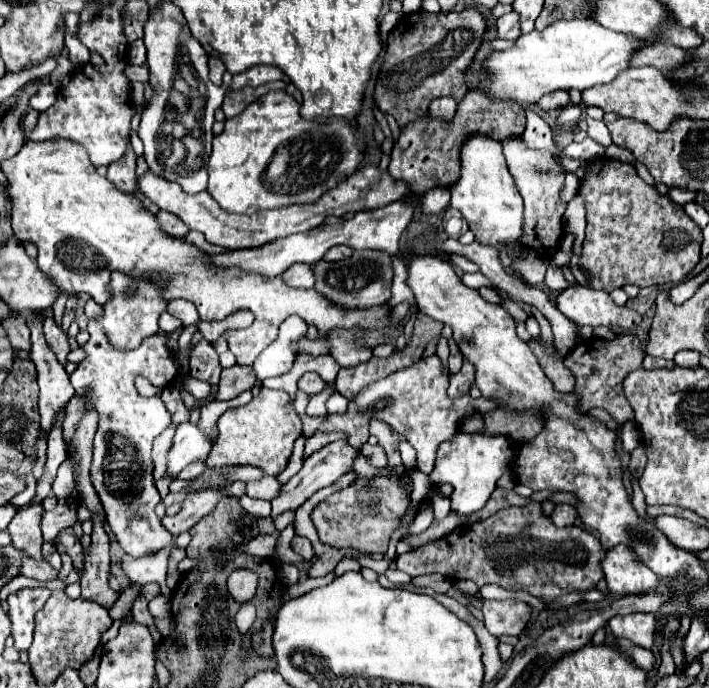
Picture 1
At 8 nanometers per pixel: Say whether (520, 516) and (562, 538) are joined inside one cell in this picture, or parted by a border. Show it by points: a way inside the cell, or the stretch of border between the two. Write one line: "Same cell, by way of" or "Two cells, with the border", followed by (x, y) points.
Same cell, by way of (541, 527)

